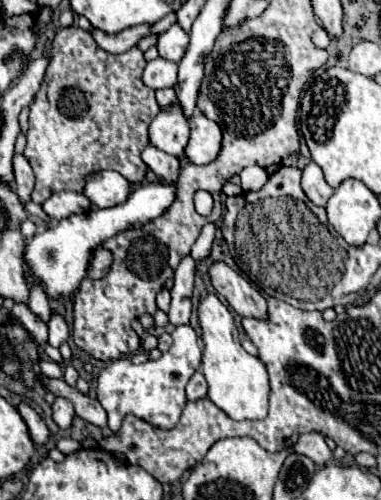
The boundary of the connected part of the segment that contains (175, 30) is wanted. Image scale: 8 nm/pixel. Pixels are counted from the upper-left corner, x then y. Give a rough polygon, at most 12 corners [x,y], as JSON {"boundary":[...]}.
{"boundary":[[175,23],[159,35],[163,59],[179,63],[187,51],[189,35]]}

